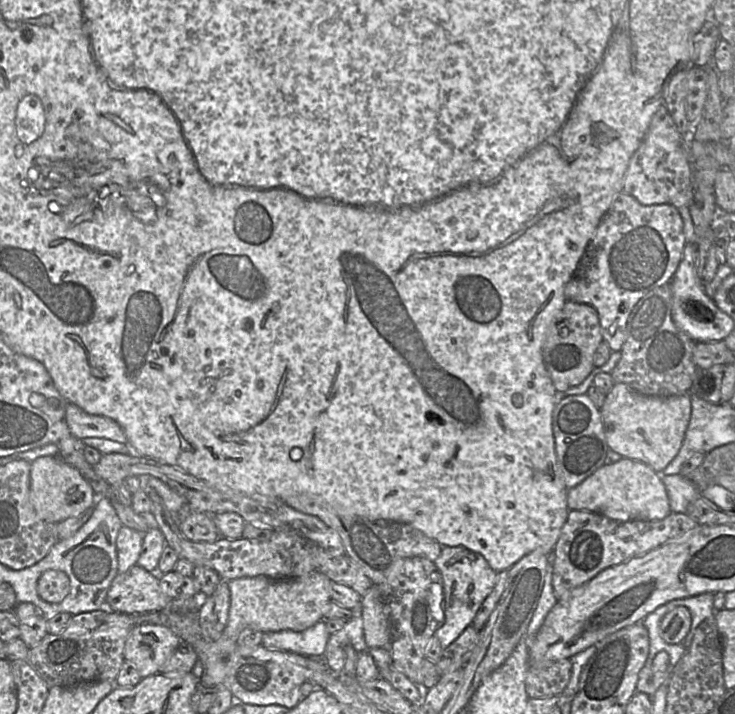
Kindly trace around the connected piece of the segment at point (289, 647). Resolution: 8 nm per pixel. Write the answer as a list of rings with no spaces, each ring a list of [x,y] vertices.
[[[324,620],[302,632],[291,630],[263,634],[261,645],[270,646],[272,651],[292,652],[313,659],[323,659],[330,633]]]

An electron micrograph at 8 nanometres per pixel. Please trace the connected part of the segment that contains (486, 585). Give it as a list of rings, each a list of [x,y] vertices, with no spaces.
[[[443,546],[440,556],[434,562],[443,578],[445,612],[444,623],[436,630],[435,636],[445,649],[472,625],[478,610],[493,591],[498,573],[482,555],[463,546]]]

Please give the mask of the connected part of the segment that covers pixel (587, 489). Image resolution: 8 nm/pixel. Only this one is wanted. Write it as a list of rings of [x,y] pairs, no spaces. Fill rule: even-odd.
[[[625,457],[615,463],[603,465],[581,483],[570,488],[567,503],[570,510],[591,511],[621,522],[662,520],[672,513],[661,474],[643,462]]]

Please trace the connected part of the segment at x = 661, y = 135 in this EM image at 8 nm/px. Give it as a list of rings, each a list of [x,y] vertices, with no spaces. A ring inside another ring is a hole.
[[[661,105],[654,113],[643,140],[632,154],[622,191],[643,205],[669,204],[677,209],[688,205],[692,197],[692,165],[687,142],[666,106]]]

